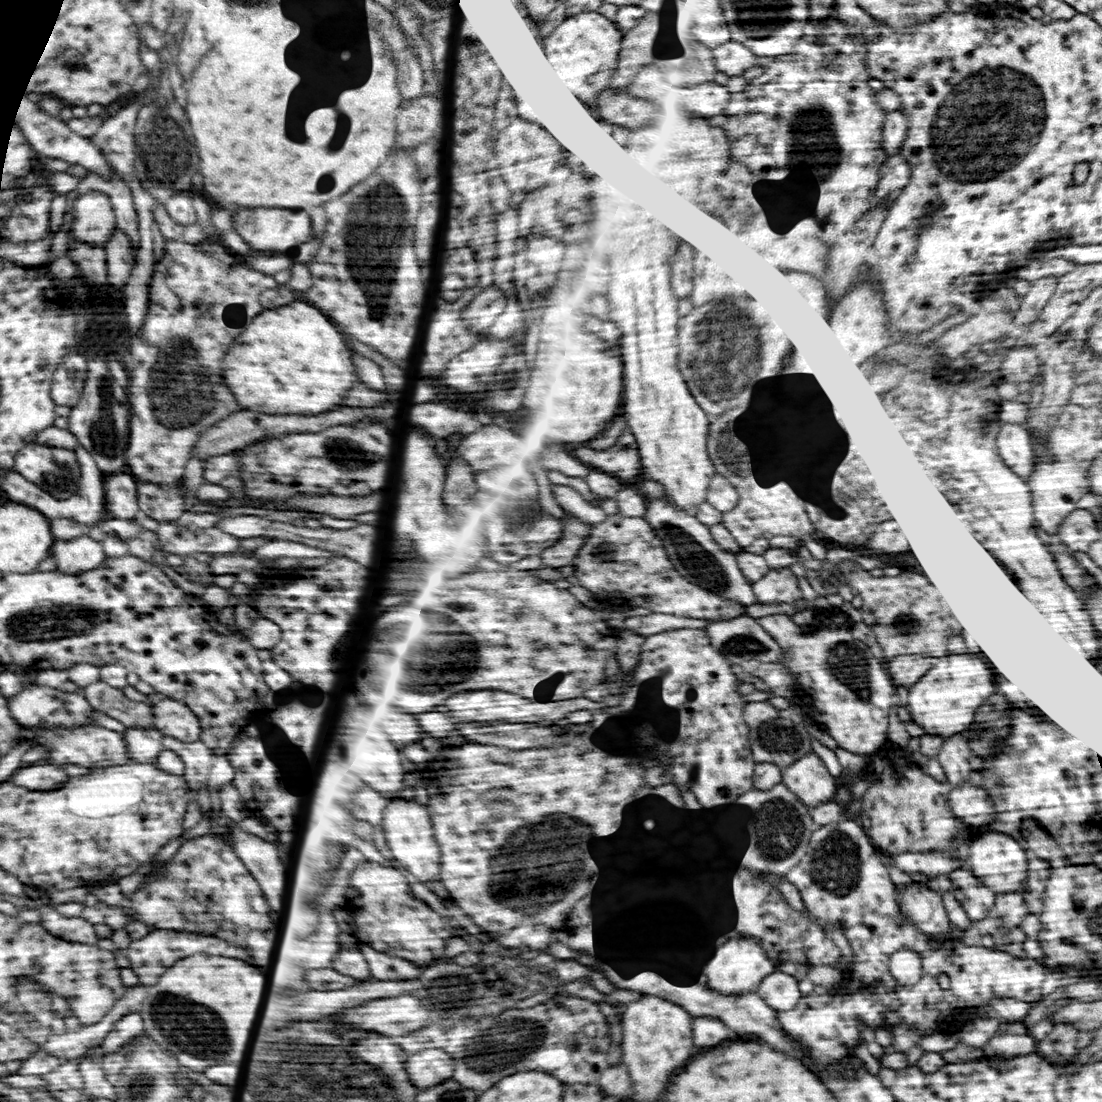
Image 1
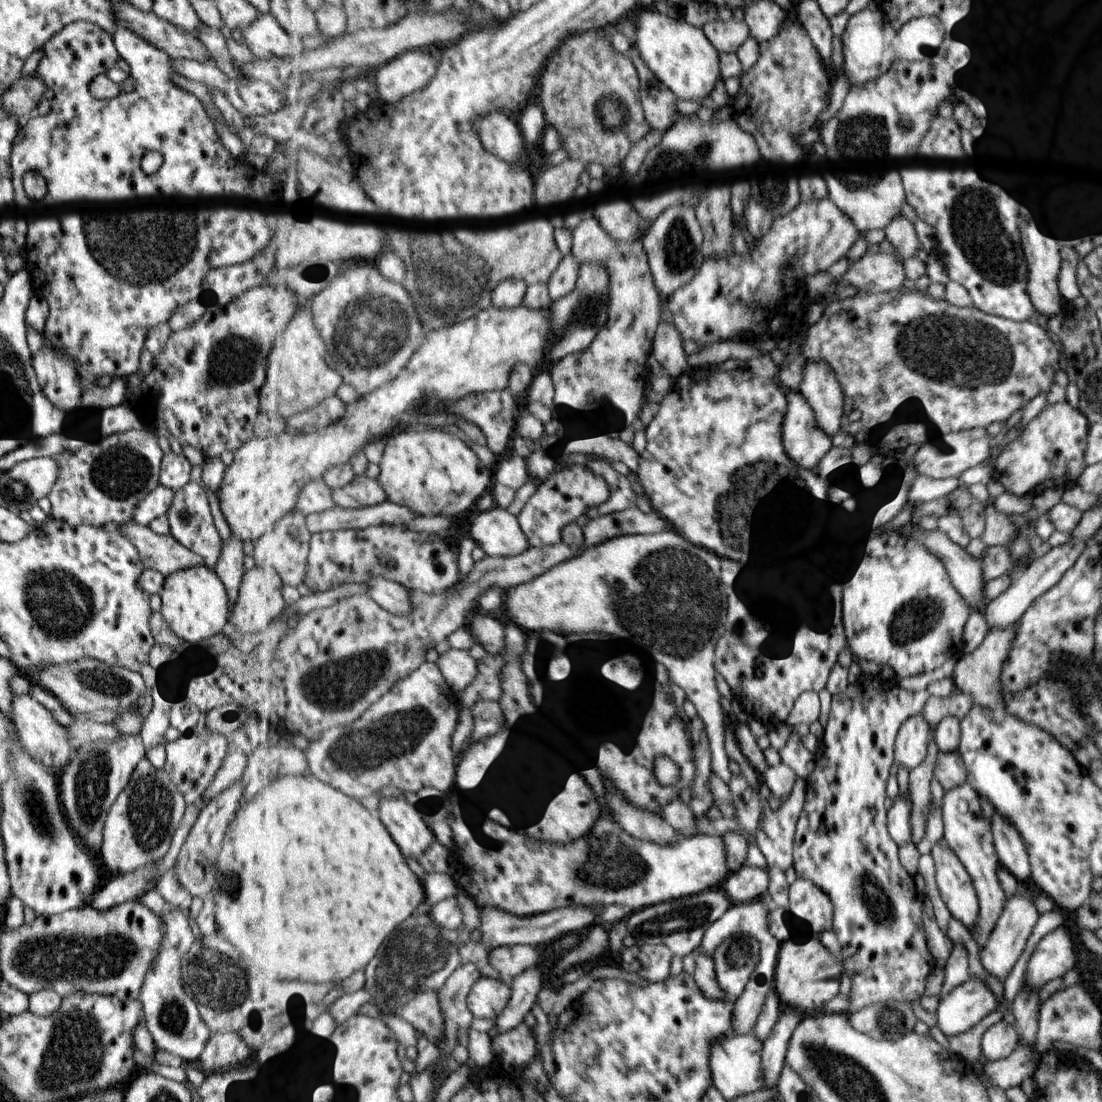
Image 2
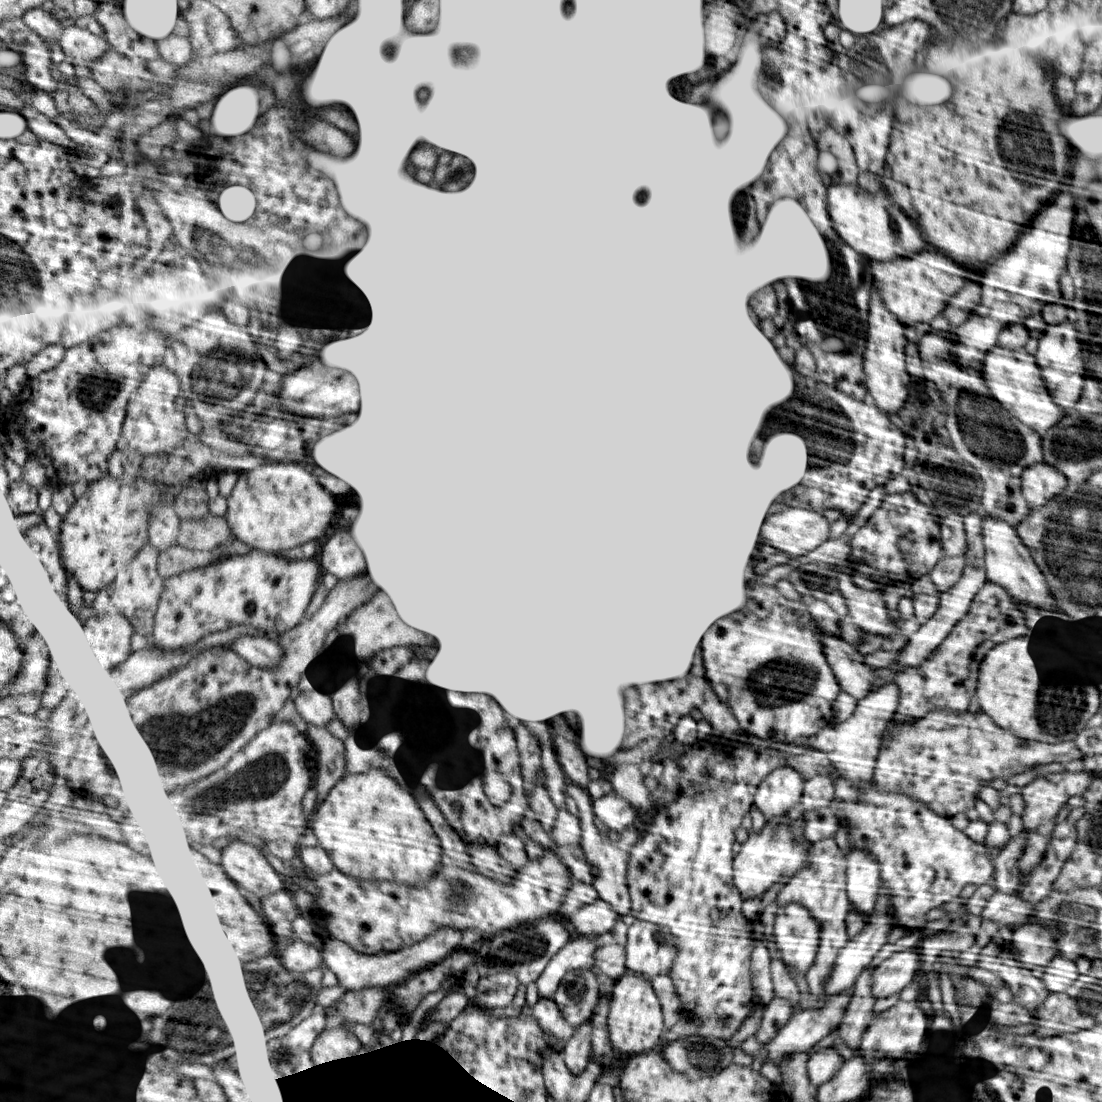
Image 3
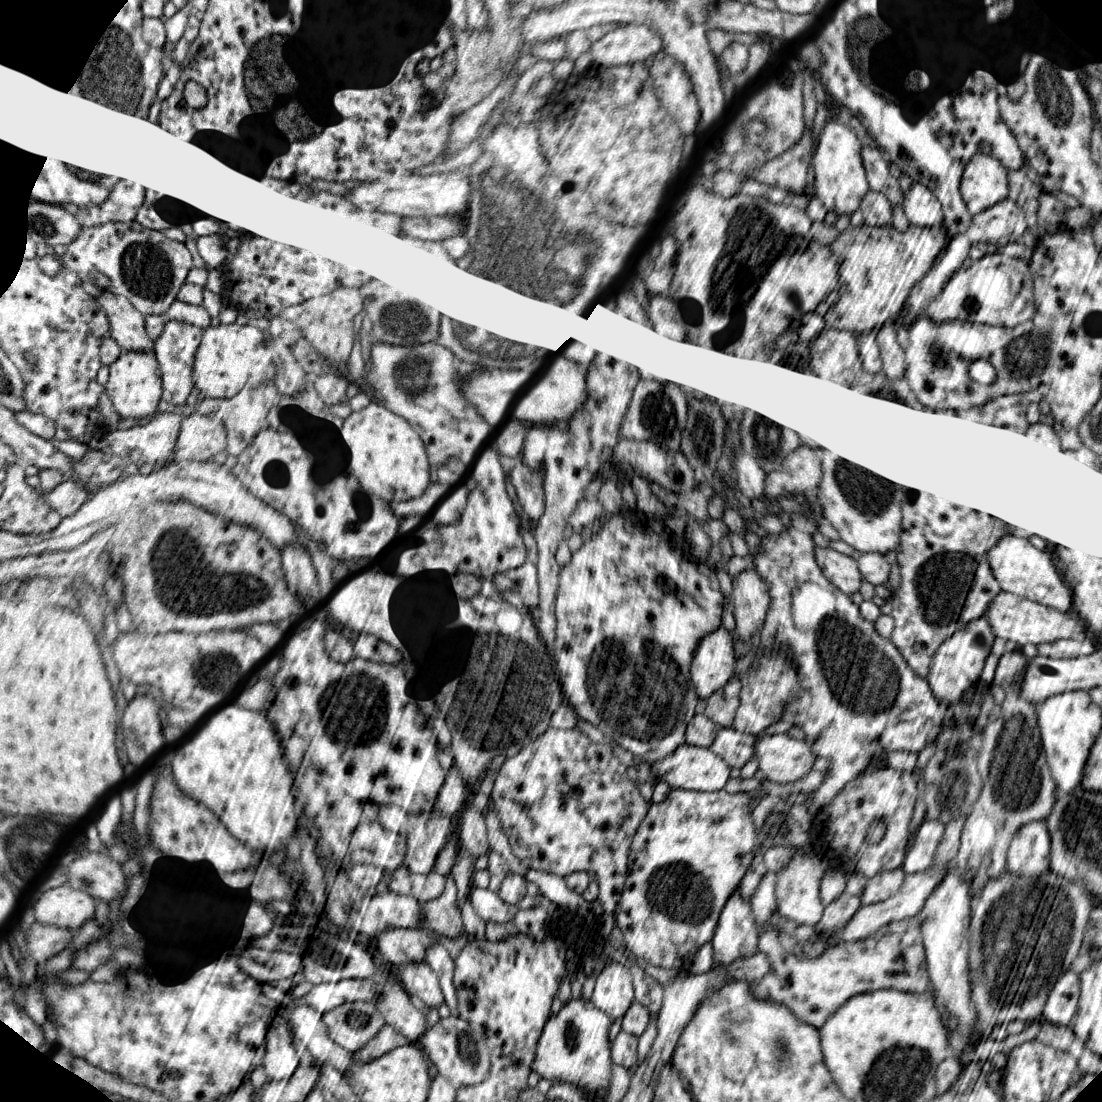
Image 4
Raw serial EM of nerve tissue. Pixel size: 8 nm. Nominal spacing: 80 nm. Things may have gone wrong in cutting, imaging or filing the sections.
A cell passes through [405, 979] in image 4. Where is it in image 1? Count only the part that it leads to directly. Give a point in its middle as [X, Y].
[119, 494]

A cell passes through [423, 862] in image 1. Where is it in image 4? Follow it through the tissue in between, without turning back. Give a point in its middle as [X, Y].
[784, 761]

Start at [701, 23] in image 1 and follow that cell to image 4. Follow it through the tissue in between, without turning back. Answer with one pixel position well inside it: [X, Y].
[198, 316]

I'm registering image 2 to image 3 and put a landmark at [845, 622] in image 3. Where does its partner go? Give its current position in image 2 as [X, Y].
[985, 543]

